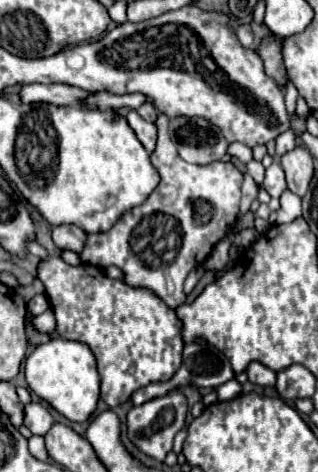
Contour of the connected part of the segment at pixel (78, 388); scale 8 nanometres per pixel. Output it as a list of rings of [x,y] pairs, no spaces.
[[[60,337],[50,339],[48,343],[38,345],[34,353],[26,359],[24,373],[28,387],[70,421],[84,423],[98,407],[100,373],[96,371],[96,359],[86,343],[66,341]]]

